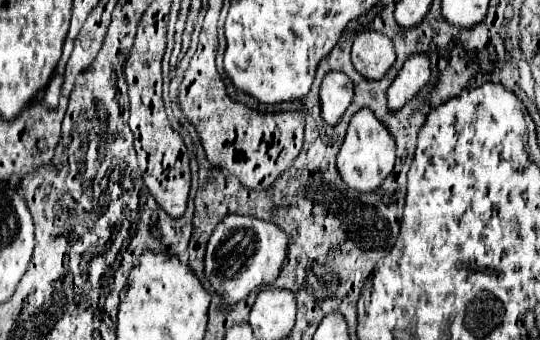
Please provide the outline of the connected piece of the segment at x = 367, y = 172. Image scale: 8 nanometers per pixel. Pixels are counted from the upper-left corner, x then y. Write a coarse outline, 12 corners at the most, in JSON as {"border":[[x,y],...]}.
{"border":[[369,109],[337,155],[343,183],[373,193],[393,173],[395,141]]}

